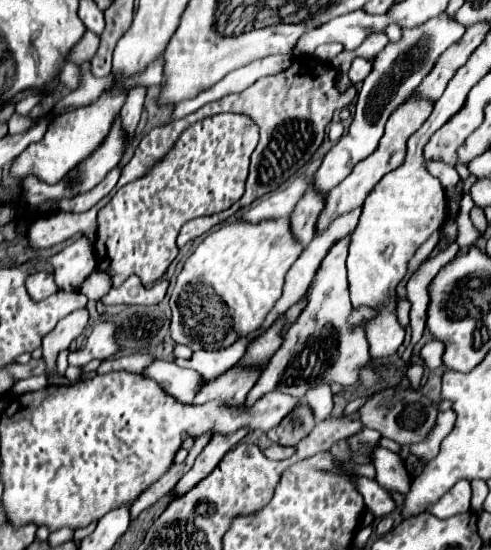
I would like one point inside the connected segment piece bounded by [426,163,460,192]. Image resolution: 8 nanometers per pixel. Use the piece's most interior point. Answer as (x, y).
(448, 176)

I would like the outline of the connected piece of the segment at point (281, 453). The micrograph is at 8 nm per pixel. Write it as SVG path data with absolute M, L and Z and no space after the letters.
M272 443L268 449L264 449L262 451L268 459L288 459L290 457L290 453L294 453L294 447L282 447L282 445L278 445L278 443Z

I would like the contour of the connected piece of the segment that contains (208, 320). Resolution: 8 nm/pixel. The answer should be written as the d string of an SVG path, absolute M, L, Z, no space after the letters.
M290 217L264 219L258 223L234 221L210 233L184 263L184 269L180 271L174 291L170 295L172 339L176 343L188 345L192 351L198 351L198 349L216 351L216 349L230 347L236 339L256 331L264 323L268 311L280 299L284 277L290 265L300 257L302 251L304 251L304 245L296 241L296 237L290 231Z

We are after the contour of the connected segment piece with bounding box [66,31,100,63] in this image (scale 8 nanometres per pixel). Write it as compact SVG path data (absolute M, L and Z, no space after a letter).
M86 31L86 33L82 35L82 39L70 49L70 53L66 55L66 61L70 61L70 63L90 61L90 59L94 57L96 49L98 49L98 39L100 39L100 37L96 37L94 33Z

